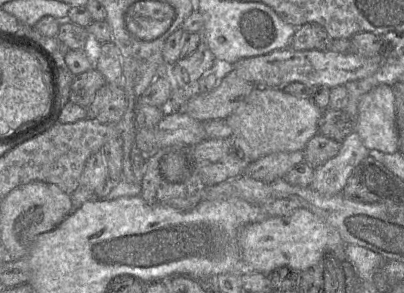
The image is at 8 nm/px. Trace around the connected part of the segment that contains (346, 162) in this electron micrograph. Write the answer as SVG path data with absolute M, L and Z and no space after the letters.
M357 131L351 132L338 154L315 169L310 187L325 196L340 194L353 170L368 156L369 150Z

